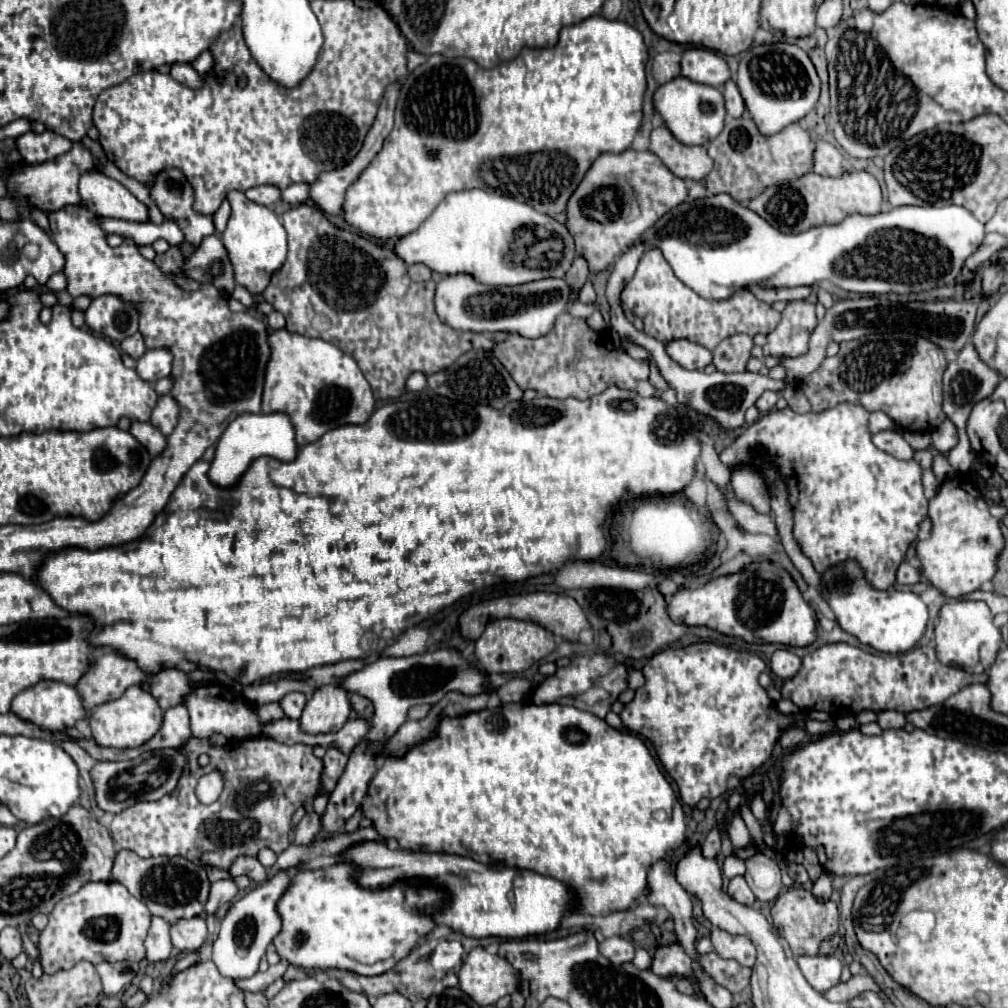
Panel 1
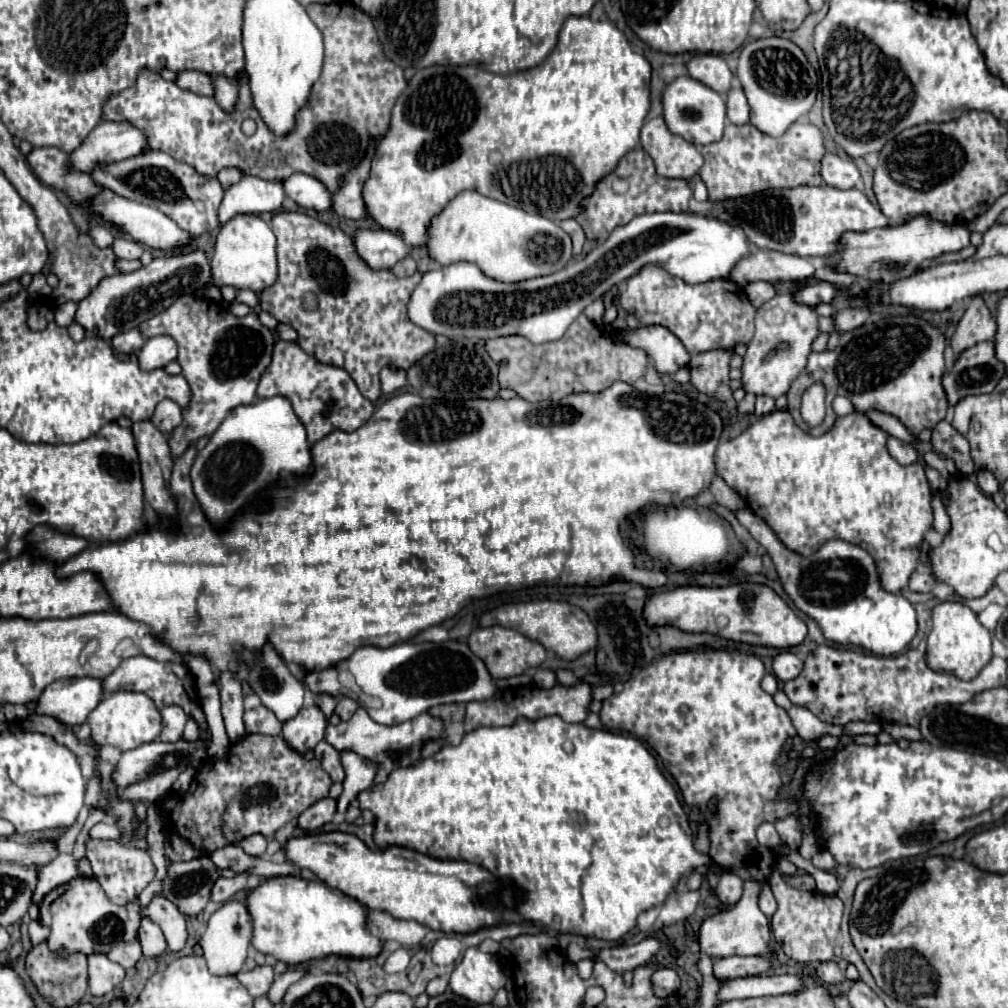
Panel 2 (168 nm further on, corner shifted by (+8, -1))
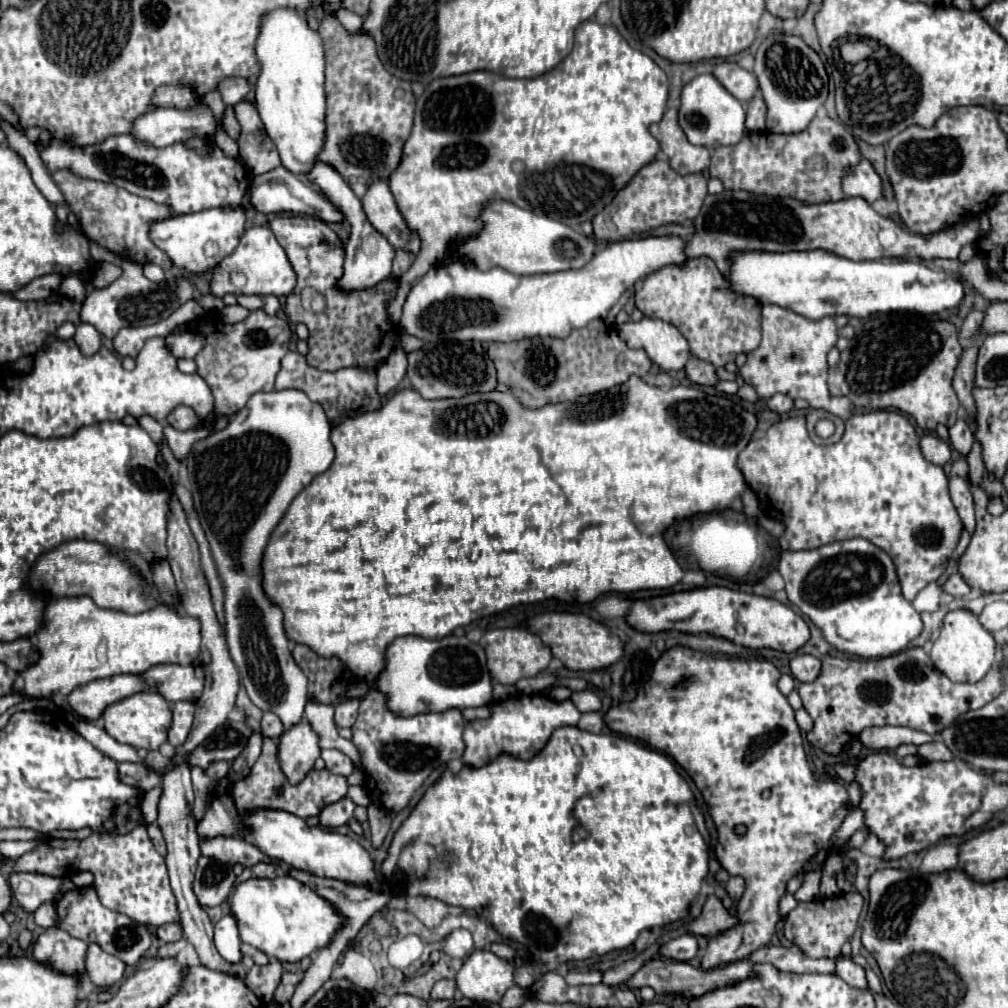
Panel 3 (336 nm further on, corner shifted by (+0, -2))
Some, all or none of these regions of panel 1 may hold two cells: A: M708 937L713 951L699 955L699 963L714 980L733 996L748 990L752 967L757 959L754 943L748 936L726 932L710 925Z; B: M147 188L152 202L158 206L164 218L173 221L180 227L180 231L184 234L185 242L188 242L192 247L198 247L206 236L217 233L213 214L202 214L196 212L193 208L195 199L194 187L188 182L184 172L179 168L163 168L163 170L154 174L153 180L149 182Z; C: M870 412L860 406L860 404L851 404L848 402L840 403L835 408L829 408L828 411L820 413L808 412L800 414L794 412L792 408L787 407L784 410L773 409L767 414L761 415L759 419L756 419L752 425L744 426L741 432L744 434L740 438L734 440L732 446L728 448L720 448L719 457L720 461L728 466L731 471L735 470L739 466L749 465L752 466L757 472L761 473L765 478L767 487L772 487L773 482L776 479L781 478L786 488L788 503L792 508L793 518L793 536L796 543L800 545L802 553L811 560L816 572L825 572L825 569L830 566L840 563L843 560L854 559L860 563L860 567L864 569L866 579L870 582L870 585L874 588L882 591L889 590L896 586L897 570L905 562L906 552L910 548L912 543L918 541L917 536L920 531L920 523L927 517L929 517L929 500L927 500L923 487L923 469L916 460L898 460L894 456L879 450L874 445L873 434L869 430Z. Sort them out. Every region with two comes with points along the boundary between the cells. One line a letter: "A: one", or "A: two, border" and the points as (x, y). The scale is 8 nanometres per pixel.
A: two, border (713, 951), (721, 956), (735, 959), (751, 967)
B: one
C: one

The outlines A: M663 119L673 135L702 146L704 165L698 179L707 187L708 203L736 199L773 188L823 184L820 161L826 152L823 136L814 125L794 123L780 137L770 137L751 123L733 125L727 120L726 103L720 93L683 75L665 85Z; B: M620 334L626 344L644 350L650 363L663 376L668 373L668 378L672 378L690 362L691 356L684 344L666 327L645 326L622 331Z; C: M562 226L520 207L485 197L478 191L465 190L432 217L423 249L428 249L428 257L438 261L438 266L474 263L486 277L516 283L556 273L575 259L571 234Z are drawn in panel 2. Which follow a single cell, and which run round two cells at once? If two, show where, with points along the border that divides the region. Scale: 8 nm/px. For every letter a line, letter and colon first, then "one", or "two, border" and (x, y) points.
A: two, border (728, 121), (724, 125), (722, 135), (718, 140), (702, 146)
B: one
C: one

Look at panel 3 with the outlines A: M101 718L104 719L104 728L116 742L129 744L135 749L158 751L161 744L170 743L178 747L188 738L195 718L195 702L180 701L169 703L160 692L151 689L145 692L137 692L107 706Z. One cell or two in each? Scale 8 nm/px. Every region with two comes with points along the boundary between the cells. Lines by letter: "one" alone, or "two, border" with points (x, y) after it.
A: two, border (172, 704), (170, 706), (172, 719), (167, 731), (167, 741)

